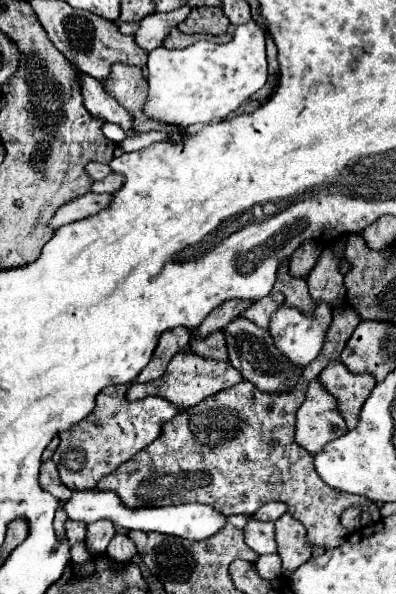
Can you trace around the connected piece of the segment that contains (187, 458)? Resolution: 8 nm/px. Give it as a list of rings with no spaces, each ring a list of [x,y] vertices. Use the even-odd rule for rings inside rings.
[[[240,382],[228,390],[208,396],[200,404],[182,410],[170,422],[164,424],[162,434],[144,450],[140,450],[134,458],[124,462],[116,472],[104,476],[96,490],[114,490],[120,494],[124,504],[130,508],[140,506],[172,506],[186,502],[200,502],[212,506],[224,516],[230,514],[254,514],[260,506],[272,500],[280,500],[288,504],[288,512],[294,514],[308,532],[308,542],[314,548],[336,548],[344,542],[346,532],[340,524],[340,514],[350,506],[362,508],[362,526],[372,526],[380,516],[380,508],[376,502],[348,494],[336,488],[330,488],[324,480],[320,480],[314,468],[314,456],[296,444],[296,410],[304,400],[304,390],[292,390],[286,396],[264,394],[250,382]]]

